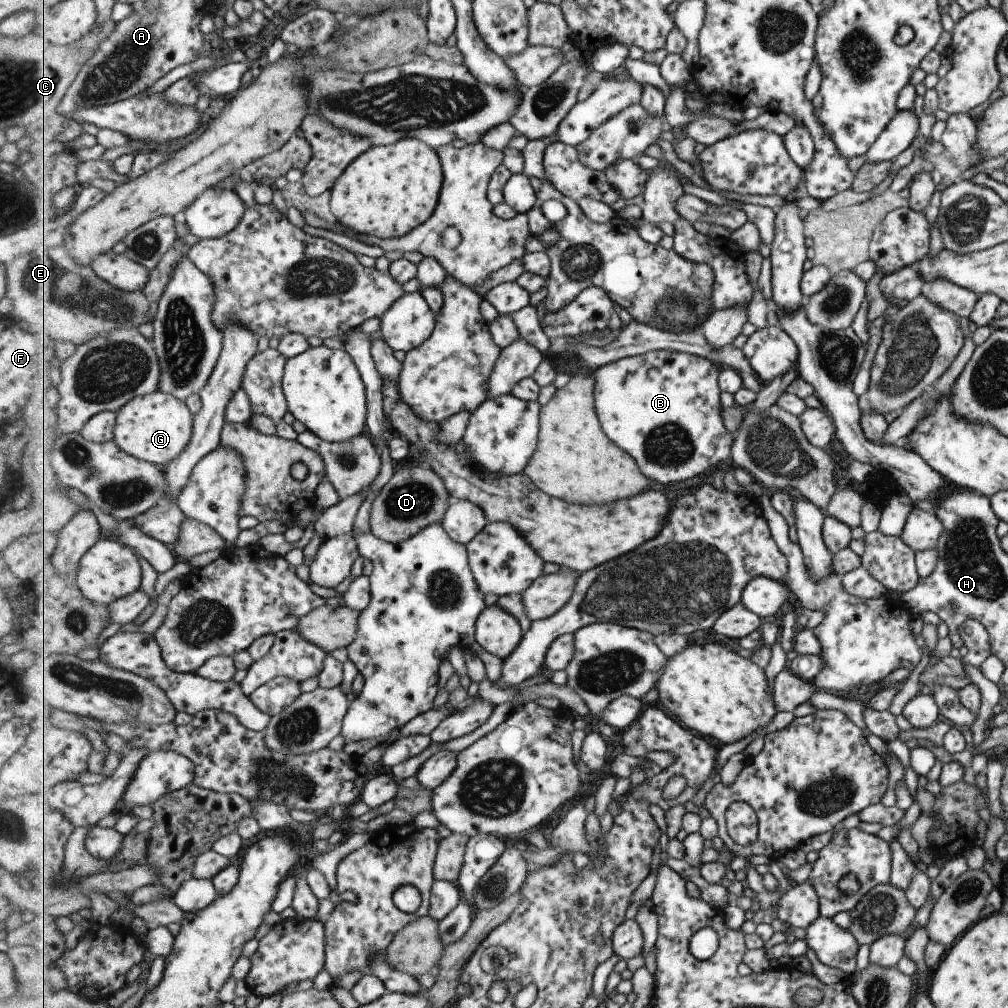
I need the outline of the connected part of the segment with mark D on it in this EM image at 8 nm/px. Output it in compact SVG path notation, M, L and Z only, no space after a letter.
M405 466L395 468L393 476L372 502L371 532L390 543L400 543L419 534L424 528L443 523L451 506L445 481L431 468Z

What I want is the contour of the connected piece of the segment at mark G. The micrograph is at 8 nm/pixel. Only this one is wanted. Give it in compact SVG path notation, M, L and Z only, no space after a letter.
M160 390L130 400L117 414L114 441L118 447L161 468L180 457L191 442L195 415L184 401Z

